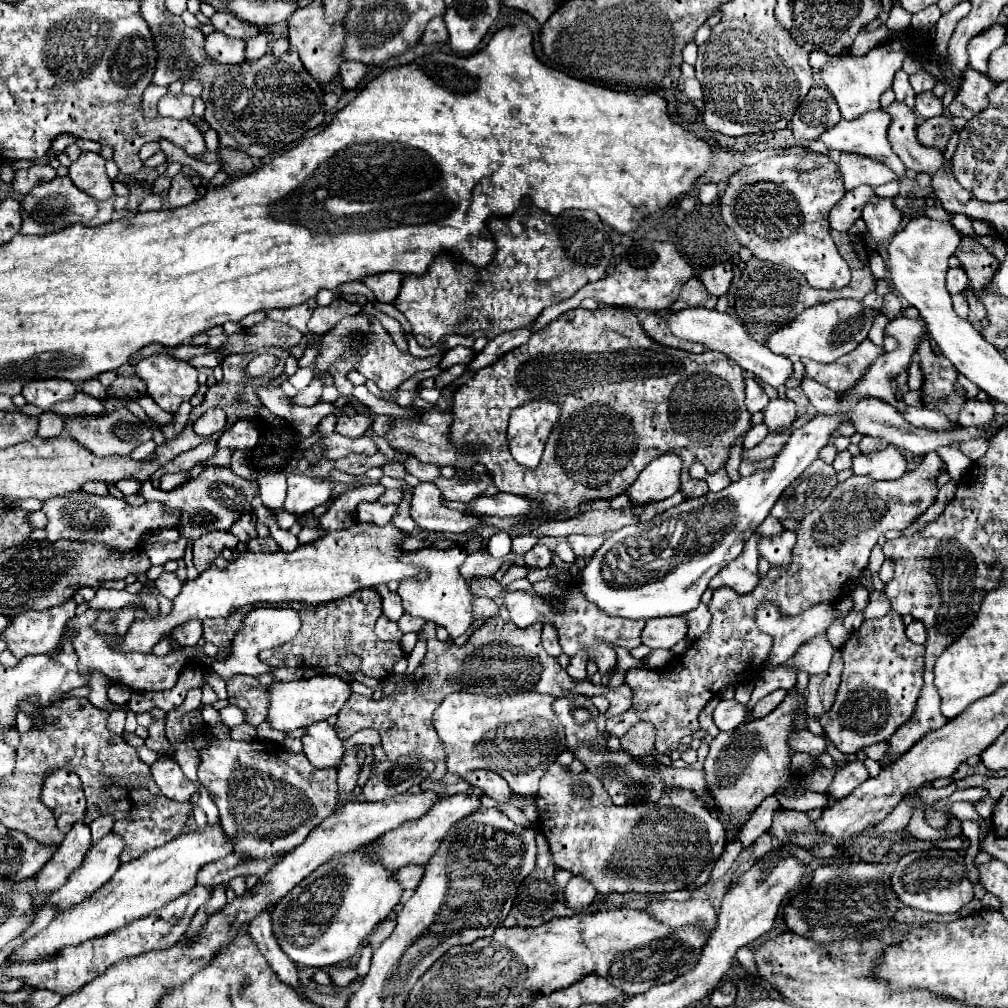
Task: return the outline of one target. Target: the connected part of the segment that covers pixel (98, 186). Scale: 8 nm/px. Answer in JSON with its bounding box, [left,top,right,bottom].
[70,152,114,200]

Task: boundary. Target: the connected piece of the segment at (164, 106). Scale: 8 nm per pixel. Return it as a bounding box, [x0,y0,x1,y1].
[158,94,194,118]

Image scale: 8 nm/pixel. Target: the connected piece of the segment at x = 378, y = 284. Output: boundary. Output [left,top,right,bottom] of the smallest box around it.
[364,272,402,302]

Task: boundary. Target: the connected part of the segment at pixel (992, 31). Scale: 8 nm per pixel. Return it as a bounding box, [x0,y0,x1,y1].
[968,24,1006,72]

